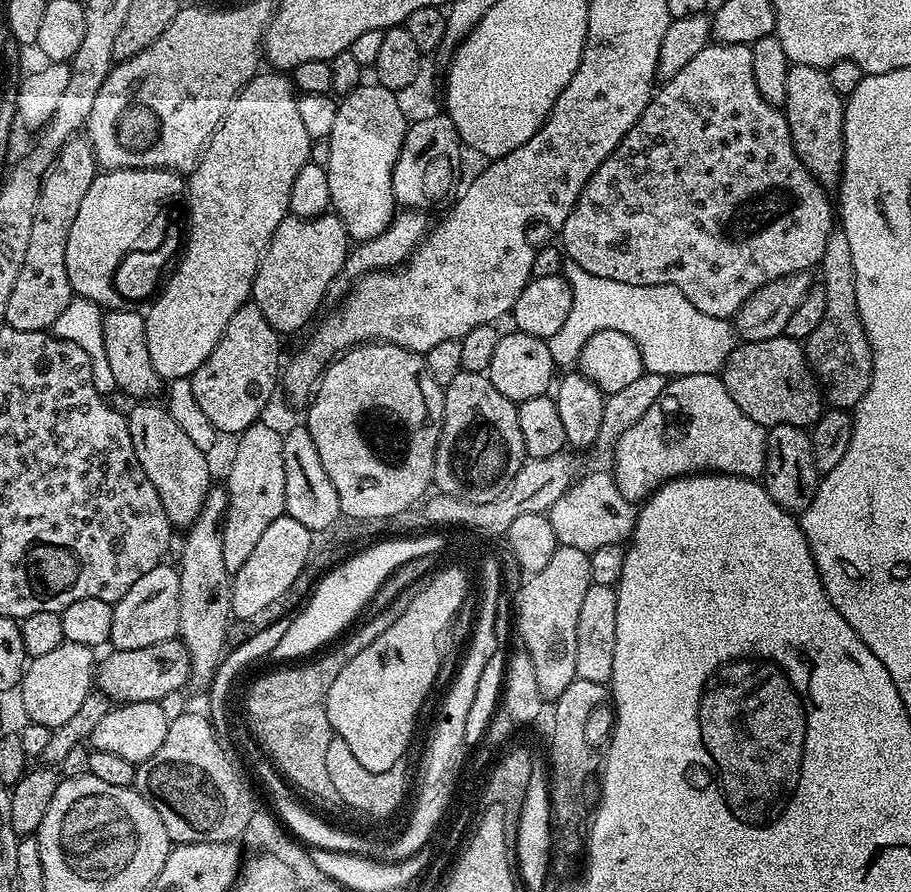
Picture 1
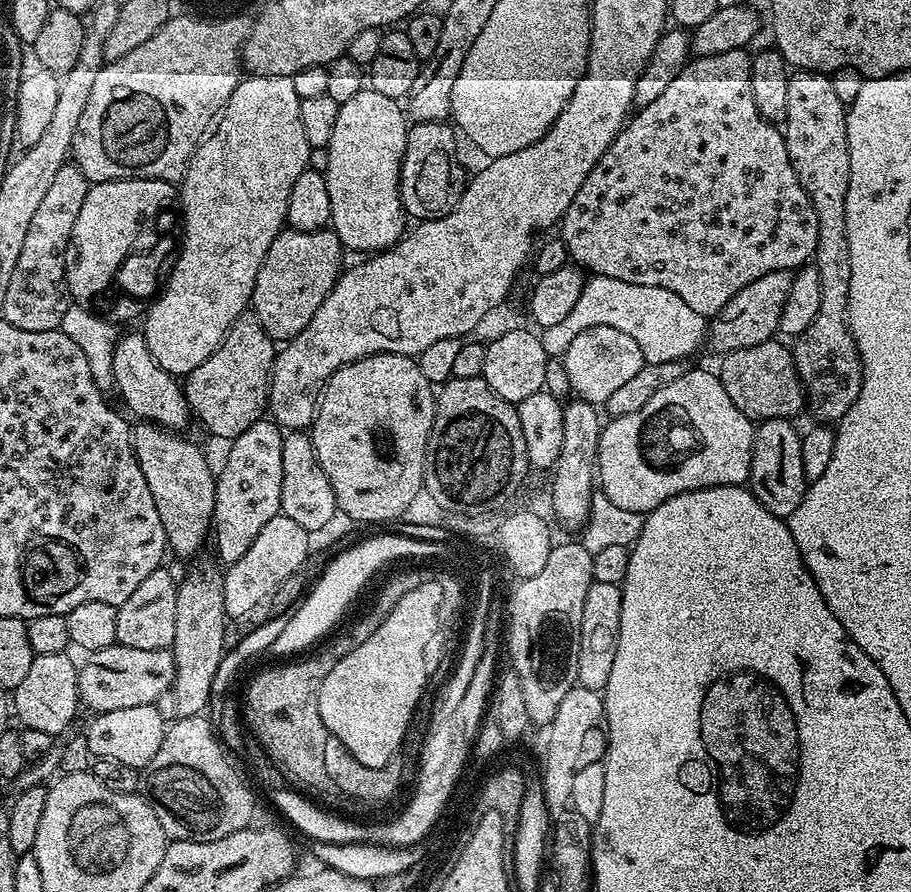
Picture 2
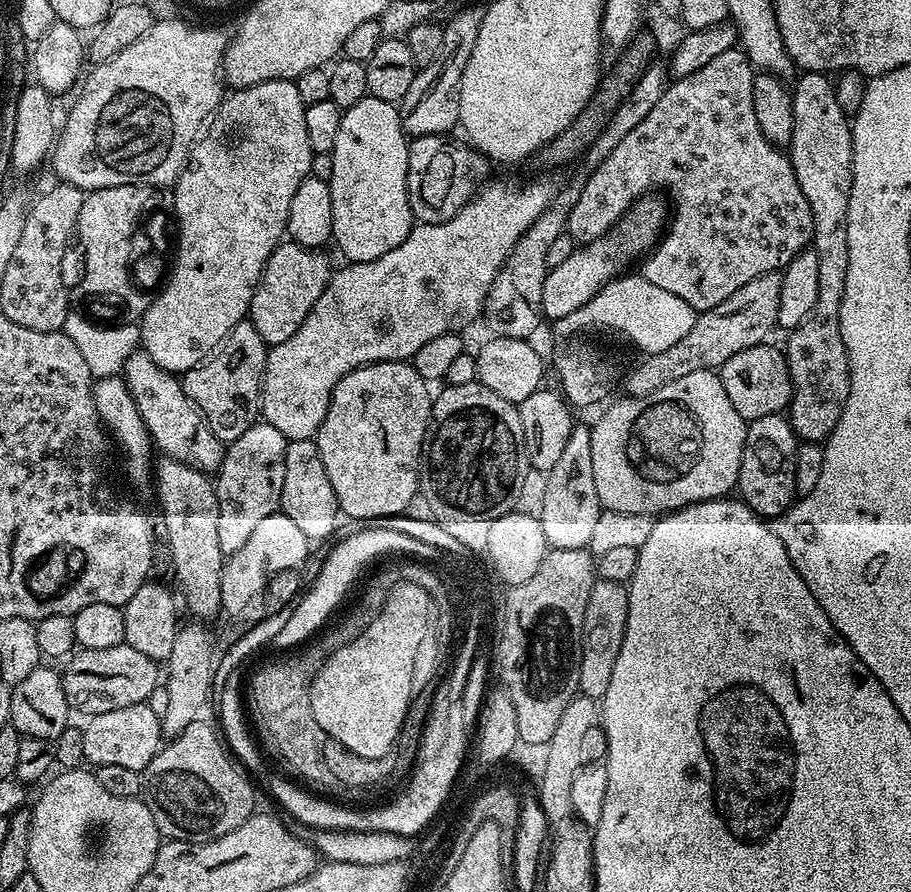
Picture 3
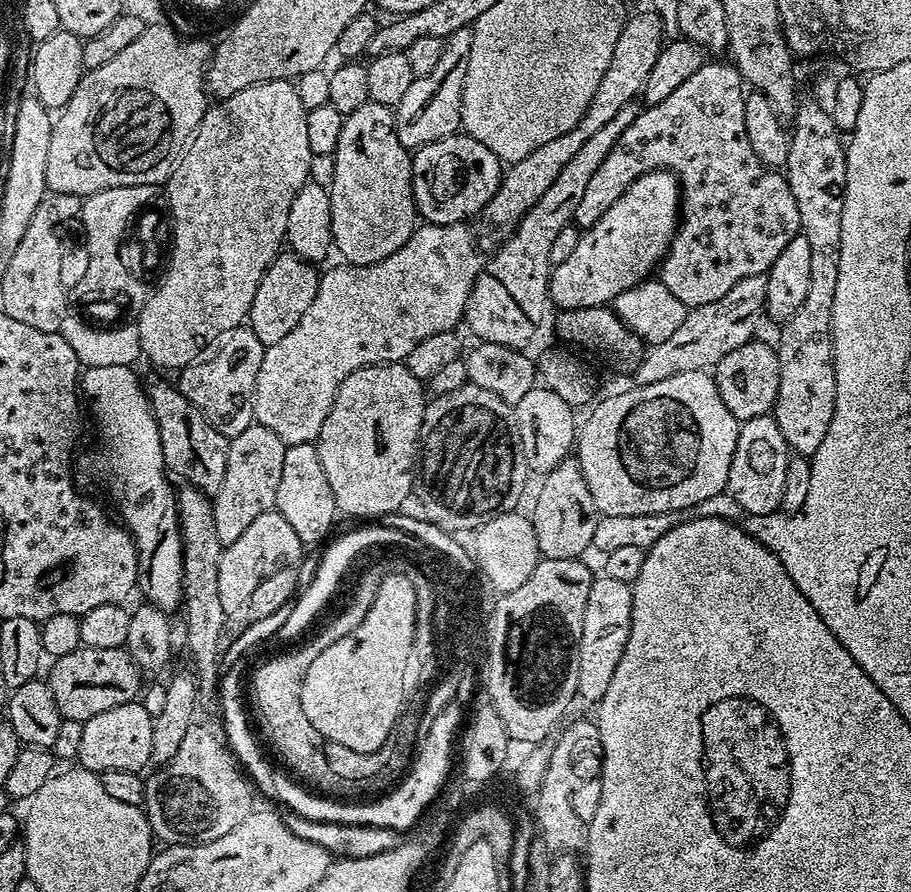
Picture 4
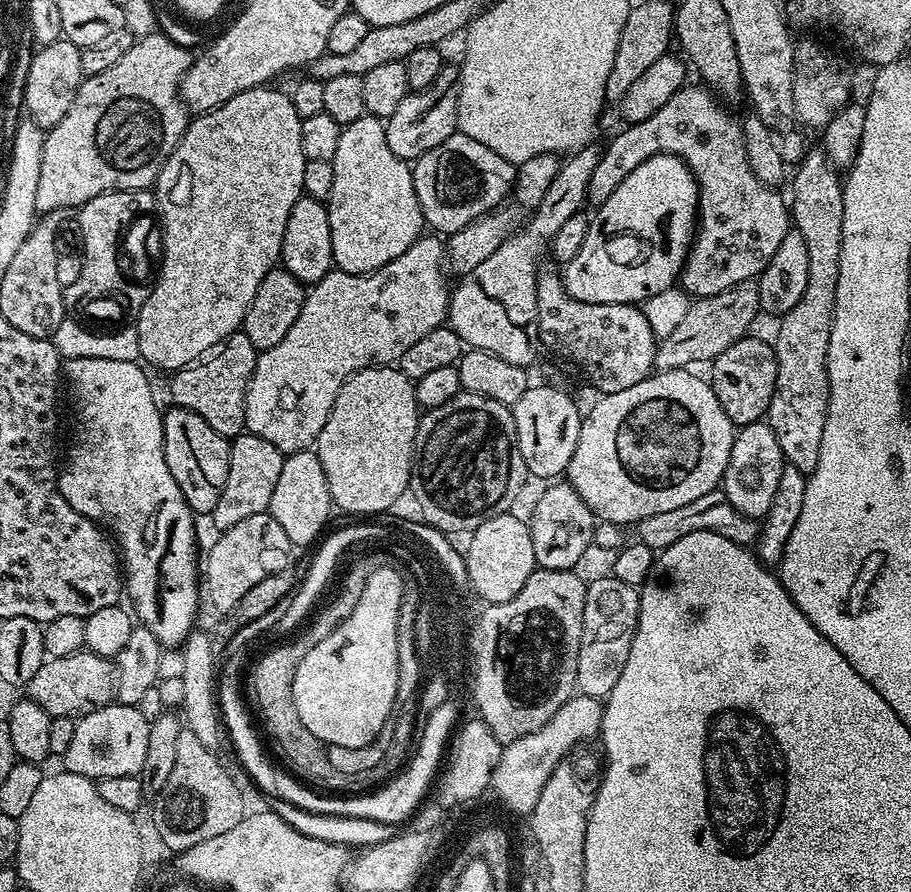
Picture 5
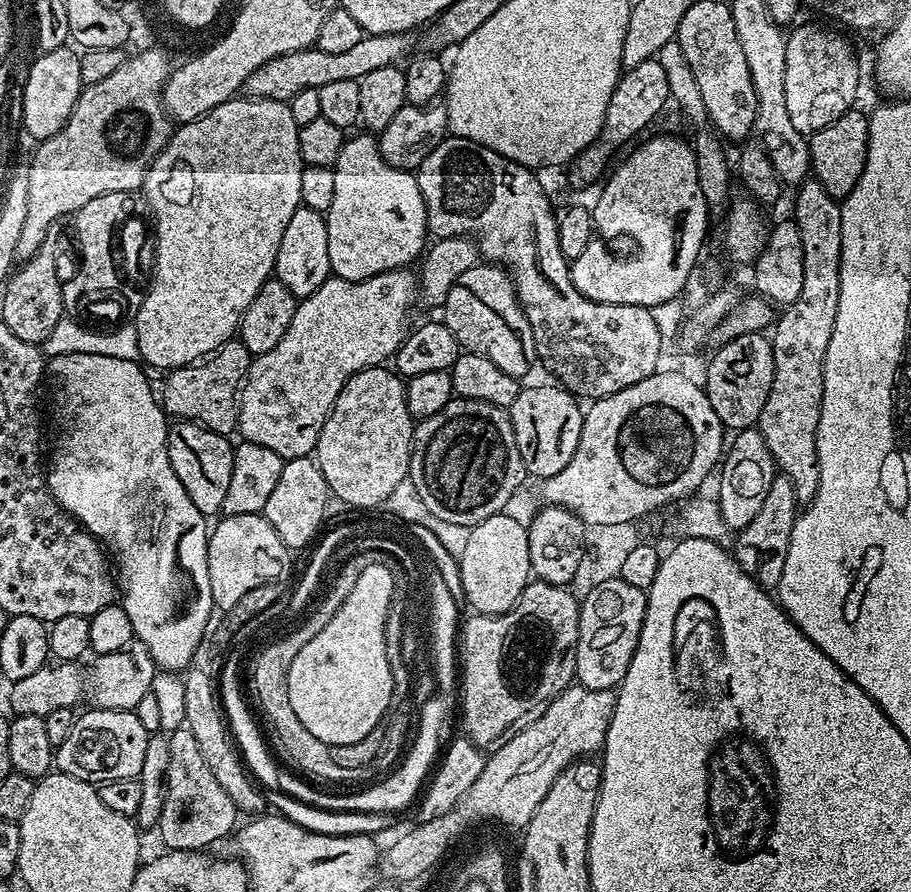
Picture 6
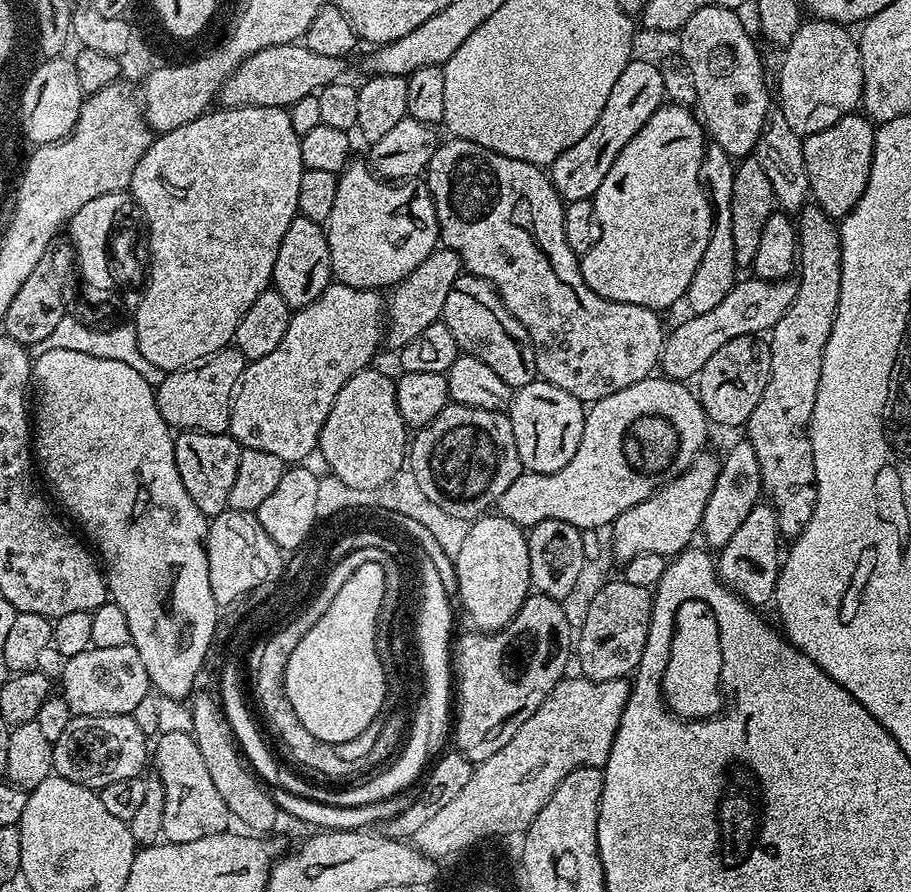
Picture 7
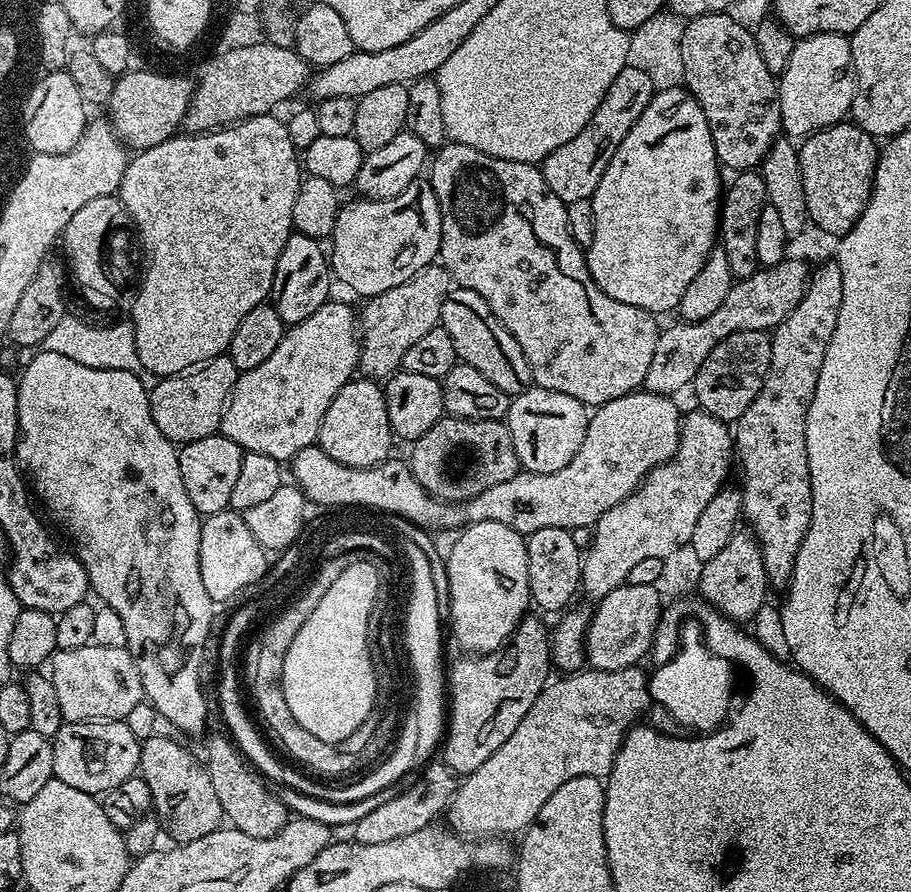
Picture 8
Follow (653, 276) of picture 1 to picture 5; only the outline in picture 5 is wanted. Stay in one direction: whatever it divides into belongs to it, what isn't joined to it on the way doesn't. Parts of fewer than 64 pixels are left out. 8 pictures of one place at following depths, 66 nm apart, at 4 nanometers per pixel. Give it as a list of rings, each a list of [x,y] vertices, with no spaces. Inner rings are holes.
[[[685,86],[678,89],[670,98],[670,102],[662,106],[662,110],[654,110],[650,118],[639,120],[637,124],[624,126],[608,145],[605,143],[598,166],[594,166],[594,174],[590,174],[587,198],[587,203],[592,206],[606,202],[606,198],[610,198],[614,190],[618,190],[618,182],[622,182],[622,178],[626,178],[630,170],[642,166],[646,158],[670,154],[682,160],[696,179],[696,187],[700,189],[698,223],[678,281],[679,287],[692,298],[722,294],[734,286],[759,277],[766,262],[774,258],[774,250],[778,250],[782,238],[786,238],[790,231],[790,208],[785,197],[783,200],[777,189],[758,182],[758,178],[754,178],[754,170],[750,170],[741,121],[735,120],[707,87],[699,87]]]

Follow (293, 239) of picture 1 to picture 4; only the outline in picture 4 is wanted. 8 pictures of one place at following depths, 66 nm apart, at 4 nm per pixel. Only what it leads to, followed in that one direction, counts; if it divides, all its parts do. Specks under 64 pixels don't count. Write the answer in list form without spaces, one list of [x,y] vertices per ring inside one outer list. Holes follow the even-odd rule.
[[[281,254],[262,274],[262,282],[258,282],[258,290],[254,293],[254,302],[248,311],[247,327],[254,330],[254,338],[265,346],[278,342],[298,326],[298,318],[306,314],[310,302],[314,302],[314,294],[318,294],[320,276],[311,263],[300,260],[293,254]]]

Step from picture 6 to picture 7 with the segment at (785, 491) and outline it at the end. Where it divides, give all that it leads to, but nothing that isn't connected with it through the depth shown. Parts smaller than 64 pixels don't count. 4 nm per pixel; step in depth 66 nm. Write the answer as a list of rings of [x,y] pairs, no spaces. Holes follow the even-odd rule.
[[[761,502],[738,526],[734,538],[726,542],[726,546],[718,552],[718,575],[728,588],[733,589],[736,595],[741,596],[747,604],[761,606],[773,599],[776,595],[776,582],[782,571],[782,548],[780,552],[780,527],[776,511],[771,503]]]

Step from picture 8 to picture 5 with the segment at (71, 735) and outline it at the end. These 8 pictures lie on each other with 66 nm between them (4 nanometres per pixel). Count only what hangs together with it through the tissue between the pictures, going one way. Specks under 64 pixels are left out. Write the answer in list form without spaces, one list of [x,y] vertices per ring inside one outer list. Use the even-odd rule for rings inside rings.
[[[119,702],[106,703],[81,715],[74,726],[74,738],[70,738],[70,746],[62,758],[63,767],[93,782],[140,774],[149,745],[149,723],[142,718],[137,705]]]

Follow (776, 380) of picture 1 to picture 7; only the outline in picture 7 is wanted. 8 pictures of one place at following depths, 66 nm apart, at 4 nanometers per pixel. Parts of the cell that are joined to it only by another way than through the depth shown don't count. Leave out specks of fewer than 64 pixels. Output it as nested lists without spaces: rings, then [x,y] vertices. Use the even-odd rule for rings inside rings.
[[[759,335],[734,338],[726,342],[722,350],[714,350],[706,366],[702,366],[698,399],[713,425],[743,429],[750,414],[754,414],[754,406],[758,406],[758,398],[762,398],[762,390],[766,390],[770,378],[770,350],[768,344],[760,340],[763,339]]]

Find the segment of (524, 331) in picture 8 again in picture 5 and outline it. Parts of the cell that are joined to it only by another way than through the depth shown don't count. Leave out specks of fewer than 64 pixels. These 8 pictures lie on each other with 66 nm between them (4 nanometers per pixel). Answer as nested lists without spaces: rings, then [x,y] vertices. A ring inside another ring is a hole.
[[[457,134],[418,157],[411,170],[425,225],[433,233],[451,234],[465,228],[475,217],[485,216],[503,204],[514,187],[518,168],[502,158],[502,154],[494,154],[490,146],[482,146],[482,142],[474,142],[474,138]],[[541,271],[536,278],[536,318],[538,321],[538,340],[553,352],[553,357],[561,356],[569,360],[574,367],[597,388],[597,393],[627,390],[629,386],[638,386],[647,376],[651,376],[656,362],[658,338],[650,330],[643,311],[635,304],[587,304],[570,298],[564,288],[559,271]]]

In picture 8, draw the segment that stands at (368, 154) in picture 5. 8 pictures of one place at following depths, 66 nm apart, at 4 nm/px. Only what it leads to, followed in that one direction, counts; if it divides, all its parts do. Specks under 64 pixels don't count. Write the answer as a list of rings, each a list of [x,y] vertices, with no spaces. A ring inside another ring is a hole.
[[[417,178],[402,194],[392,196],[389,200],[370,200],[356,198],[353,204],[345,203],[337,214],[337,224],[330,237],[330,267],[333,277],[340,280],[360,298],[377,296],[386,290],[394,290],[394,286],[402,286],[440,254],[442,238],[442,214],[440,203],[434,194],[431,183],[427,179]]]

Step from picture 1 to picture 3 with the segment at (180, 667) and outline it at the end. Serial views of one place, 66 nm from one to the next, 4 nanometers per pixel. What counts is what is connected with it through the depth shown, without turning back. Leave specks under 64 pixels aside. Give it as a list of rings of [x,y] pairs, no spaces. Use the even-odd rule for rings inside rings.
[[[126,643],[103,650],[79,649],[71,655],[67,664],[61,675],[64,697],[69,709],[86,714],[88,718],[145,703],[160,682],[157,661],[147,658]]]

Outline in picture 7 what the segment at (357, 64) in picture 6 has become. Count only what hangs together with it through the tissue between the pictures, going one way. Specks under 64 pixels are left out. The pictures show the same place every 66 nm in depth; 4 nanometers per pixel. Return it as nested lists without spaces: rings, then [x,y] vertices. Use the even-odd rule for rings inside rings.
[[[303,43],[270,46],[266,50],[258,50],[258,54],[248,56],[227,78],[218,93],[218,100],[226,108],[244,108],[250,106],[270,106],[288,110],[292,104],[307,96],[315,96],[327,84],[335,84],[341,79],[345,61],[338,57],[326,57],[312,53]]]

